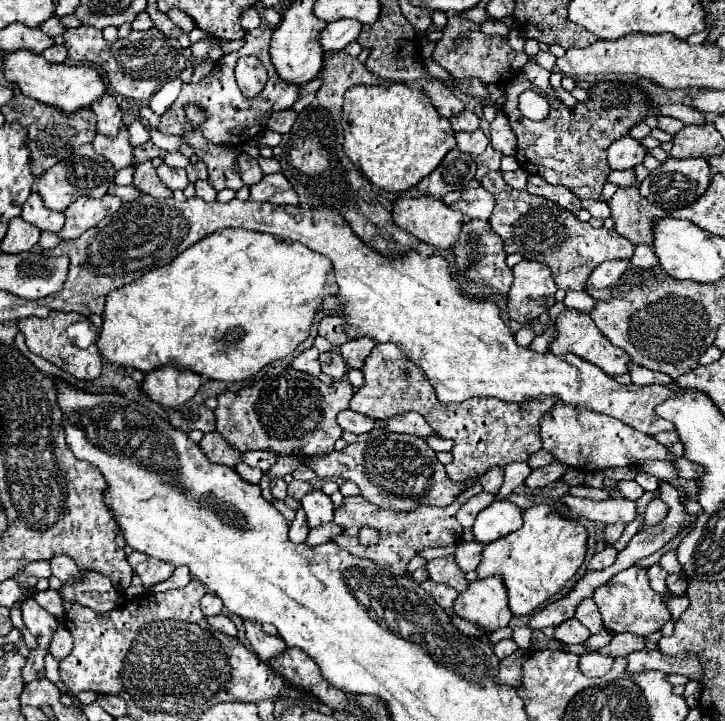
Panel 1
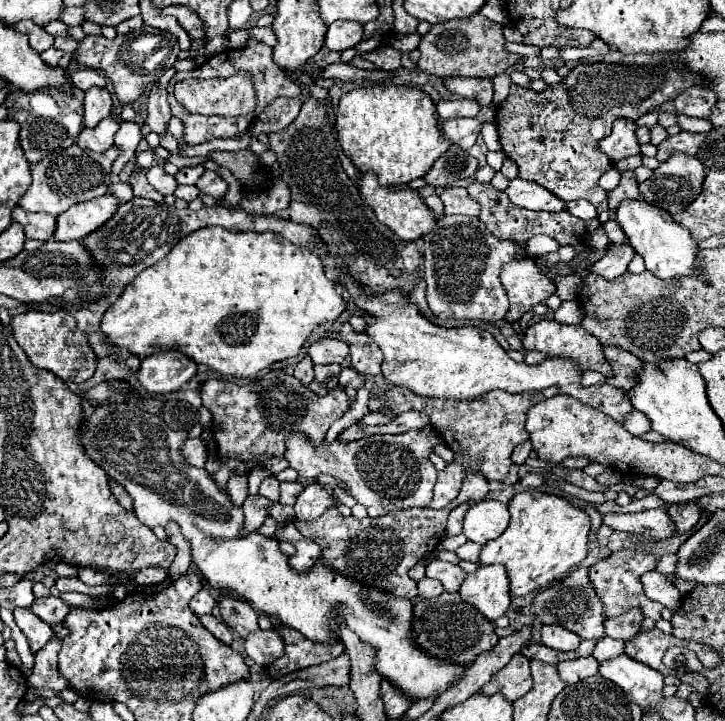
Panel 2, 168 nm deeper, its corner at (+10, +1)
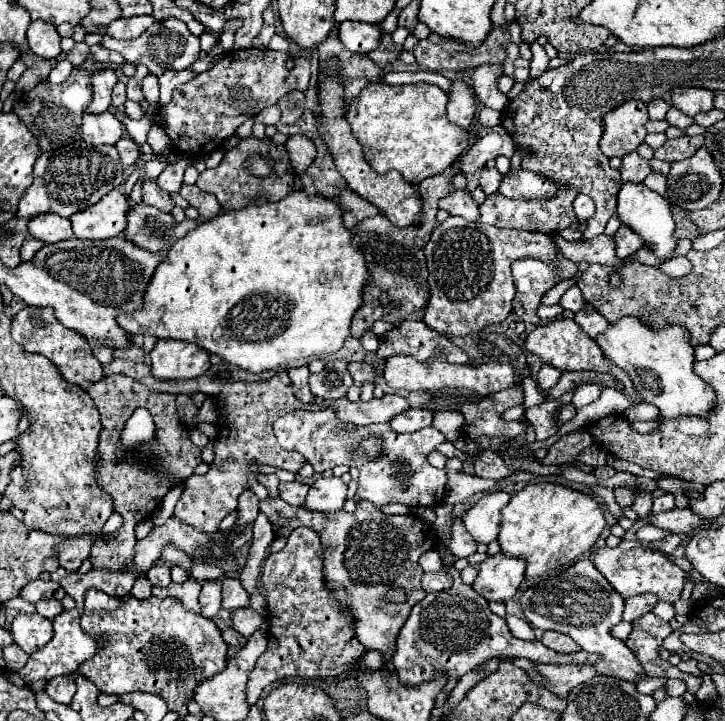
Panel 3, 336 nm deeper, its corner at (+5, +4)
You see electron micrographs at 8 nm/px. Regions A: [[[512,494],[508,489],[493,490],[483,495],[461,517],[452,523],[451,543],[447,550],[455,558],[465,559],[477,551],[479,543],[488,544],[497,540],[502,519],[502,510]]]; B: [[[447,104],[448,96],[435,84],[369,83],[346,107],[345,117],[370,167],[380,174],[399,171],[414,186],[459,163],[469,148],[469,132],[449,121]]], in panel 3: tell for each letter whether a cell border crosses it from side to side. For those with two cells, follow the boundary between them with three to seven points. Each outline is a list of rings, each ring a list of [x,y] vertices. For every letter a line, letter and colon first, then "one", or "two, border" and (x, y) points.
A: two, border (461, 519), (466, 531), (478, 543)
B: one

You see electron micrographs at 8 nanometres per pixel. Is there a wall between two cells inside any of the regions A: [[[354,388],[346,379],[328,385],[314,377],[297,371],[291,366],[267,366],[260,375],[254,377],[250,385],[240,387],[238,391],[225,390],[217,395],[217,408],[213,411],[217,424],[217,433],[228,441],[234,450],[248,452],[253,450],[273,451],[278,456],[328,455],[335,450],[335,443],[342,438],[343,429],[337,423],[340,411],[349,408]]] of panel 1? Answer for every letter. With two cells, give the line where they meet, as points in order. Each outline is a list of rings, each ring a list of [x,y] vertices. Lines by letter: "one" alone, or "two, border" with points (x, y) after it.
A: one

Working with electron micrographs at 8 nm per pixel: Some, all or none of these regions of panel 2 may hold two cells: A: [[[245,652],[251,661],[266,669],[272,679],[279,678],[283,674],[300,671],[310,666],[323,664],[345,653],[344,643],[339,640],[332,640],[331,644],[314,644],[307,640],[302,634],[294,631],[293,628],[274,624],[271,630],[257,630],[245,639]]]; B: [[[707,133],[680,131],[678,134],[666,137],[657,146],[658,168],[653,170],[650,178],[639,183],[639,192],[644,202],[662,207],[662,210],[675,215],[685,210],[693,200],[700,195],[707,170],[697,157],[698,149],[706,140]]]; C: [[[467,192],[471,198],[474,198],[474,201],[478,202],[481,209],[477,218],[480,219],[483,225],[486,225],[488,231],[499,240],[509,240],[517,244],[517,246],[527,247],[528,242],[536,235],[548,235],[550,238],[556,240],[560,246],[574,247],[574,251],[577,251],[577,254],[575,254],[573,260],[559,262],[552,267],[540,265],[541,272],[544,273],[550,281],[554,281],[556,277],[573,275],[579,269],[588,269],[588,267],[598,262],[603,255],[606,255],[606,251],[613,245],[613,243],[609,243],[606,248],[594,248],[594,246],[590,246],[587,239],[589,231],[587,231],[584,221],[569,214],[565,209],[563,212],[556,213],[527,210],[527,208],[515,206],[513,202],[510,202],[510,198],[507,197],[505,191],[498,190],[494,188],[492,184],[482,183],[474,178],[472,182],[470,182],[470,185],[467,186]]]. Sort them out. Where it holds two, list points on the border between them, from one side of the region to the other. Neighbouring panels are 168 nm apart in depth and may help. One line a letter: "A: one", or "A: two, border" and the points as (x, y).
A: two, border (273, 628), (282, 638), (284, 651), (265, 668)
B: two, border (696, 155), (675, 152), (660, 163)
C: one

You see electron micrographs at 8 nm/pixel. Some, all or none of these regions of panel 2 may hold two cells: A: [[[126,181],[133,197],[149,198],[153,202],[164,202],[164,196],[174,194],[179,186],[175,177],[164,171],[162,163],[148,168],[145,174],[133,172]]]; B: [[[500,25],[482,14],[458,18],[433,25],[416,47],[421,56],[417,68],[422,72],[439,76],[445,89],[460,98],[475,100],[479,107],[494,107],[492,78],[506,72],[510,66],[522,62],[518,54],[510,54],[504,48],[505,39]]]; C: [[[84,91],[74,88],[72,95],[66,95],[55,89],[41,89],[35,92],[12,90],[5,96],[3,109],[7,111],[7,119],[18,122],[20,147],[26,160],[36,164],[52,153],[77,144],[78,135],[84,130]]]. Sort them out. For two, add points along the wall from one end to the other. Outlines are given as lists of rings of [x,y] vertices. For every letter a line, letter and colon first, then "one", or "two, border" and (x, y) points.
A: two, border (145, 174), (147, 181), (163, 196)
B: two, border (440, 78), (452, 75), (491, 78)
C: one

